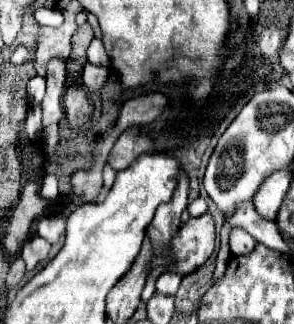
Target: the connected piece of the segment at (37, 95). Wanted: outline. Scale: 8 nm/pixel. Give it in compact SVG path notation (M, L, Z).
M35 75L27 83L27 98L29 102L33 102L34 105L41 104L46 92L45 78L39 75Z

